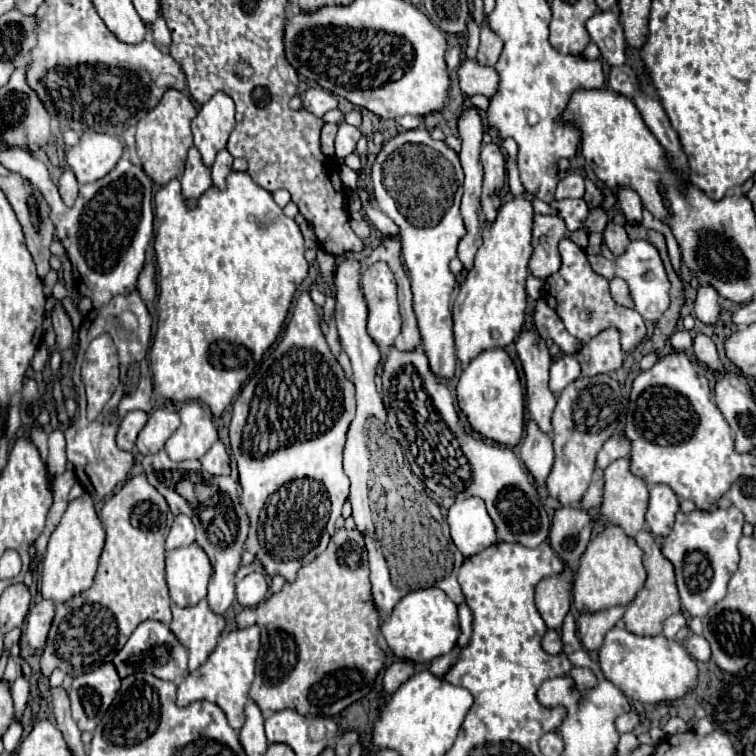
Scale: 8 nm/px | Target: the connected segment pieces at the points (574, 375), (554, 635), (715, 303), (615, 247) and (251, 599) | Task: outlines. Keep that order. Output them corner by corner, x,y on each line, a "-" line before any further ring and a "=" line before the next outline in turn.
563,354
551,364
551,378
549,378
549,388
555,396
563,392
563,388
571,382
575,382
581,374
579,362
573,354
=
547,630
545,636
543,636
543,650
547,654
559,654
563,650
563,644
561,644
561,636
557,630
=
699,286
697,300
695,300
695,316
705,324
715,324
721,316
719,294
711,286
=
609,220
607,226
605,226
605,230
603,230
603,240
609,246
609,250
613,252
613,256
619,256
627,248
629,236
627,236
627,232
625,232
625,228
621,224
613,224
=
251,572
243,580
237,582
235,586
235,596
241,606
255,606
265,600
269,586
265,580
265,574
261,572

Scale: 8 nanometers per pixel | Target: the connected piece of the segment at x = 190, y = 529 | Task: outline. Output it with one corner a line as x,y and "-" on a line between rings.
179,514
171,526
169,536
167,536
167,550
185,548
191,542
195,542
195,526
193,526
191,518

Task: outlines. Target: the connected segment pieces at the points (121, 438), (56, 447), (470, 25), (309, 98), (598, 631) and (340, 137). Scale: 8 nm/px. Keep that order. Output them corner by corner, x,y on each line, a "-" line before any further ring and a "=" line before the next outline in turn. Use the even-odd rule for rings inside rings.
141,410
127,414
127,416
121,420
119,430
117,430
117,436
115,436
117,446
119,446
121,450
131,452
131,448
135,446
135,438
137,438
139,430
145,426
145,422
147,422
147,414
141,412
=
55,428
49,432
49,456
47,456
47,468
49,474
57,476
65,472
67,456
65,456
65,436
63,430
=
472,16
467,20
467,30
466,30
466,54
468,58
475,59
476,50
479,47
479,26
475,23
=
307,88
305,96
303,96
303,106
305,110
309,110
315,116
323,116
327,110
337,108
337,98
321,88
=
615,606
611,610
595,612
595,614
581,614
577,620
579,628
579,640
589,652
597,652
603,646
605,634
623,618
625,608
=
341,122
341,124
339,124
337,138
335,138
335,156
345,158
345,156
349,156
351,152
355,152
355,146
357,146
359,136
361,136
361,130
359,130
359,128

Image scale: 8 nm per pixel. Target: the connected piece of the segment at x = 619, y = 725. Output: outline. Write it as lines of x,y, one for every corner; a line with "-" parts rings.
637,712
621,714
621,716
615,720
615,728
617,728
617,732
619,732
619,734
631,732
637,724
639,724
639,714
637,714

